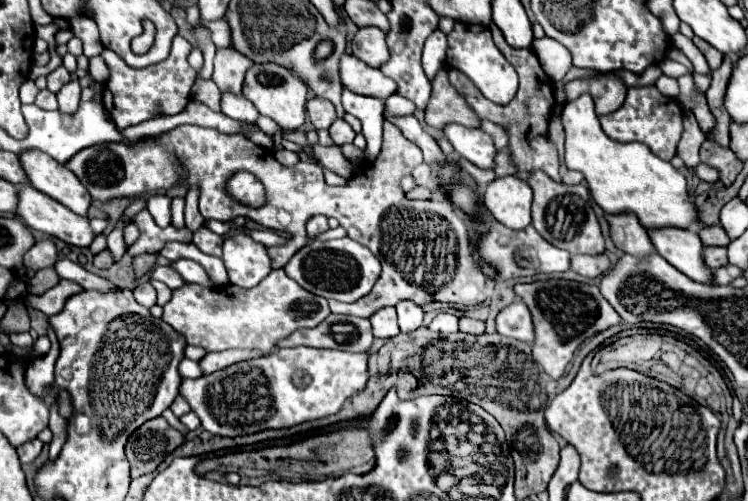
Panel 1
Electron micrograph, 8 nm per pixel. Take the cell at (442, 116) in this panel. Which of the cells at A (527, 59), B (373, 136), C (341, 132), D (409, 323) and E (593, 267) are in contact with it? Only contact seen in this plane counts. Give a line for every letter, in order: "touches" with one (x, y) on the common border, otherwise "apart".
A: touches (461, 95)
B: apart
C: apart
D: apart
E: apart

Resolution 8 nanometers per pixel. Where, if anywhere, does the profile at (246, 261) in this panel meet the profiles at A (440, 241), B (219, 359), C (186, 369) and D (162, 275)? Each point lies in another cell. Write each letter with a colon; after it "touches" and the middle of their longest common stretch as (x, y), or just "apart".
A: touches (271, 256)
B: apart
C: apart
D: apart

